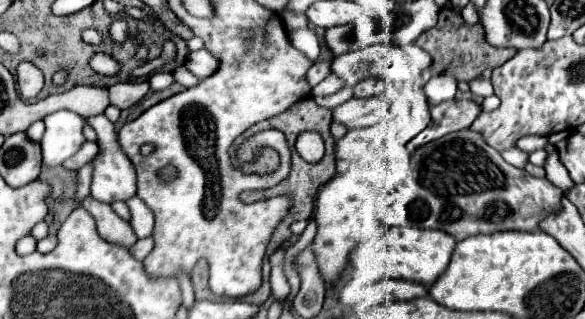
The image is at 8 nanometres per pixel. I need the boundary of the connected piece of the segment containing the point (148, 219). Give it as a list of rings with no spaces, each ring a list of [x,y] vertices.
[[[132,197],[126,205],[130,207],[130,213],[132,213],[130,225],[132,225],[134,233],[138,235],[138,239],[148,237],[152,233],[152,227],[154,227],[154,217],[152,217],[150,209],[138,197]]]

